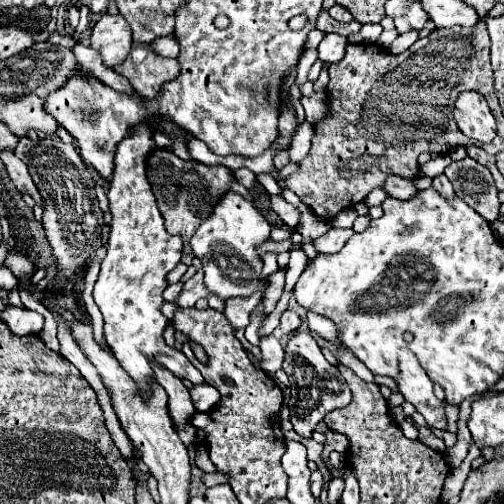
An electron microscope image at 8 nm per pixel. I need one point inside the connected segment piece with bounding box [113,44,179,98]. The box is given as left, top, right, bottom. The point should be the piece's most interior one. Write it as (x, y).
(146, 70)

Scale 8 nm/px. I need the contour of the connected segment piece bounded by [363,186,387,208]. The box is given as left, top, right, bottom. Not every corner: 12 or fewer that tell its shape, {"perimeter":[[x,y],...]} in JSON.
{"perimeter":[[381,186],[368,194],[363,201],[369,208],[381,206],[387,198]]}

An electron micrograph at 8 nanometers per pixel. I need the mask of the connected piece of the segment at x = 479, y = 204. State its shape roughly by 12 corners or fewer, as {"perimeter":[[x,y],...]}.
{"perimeter":[[473,158],[451,162],[455,194],[487,222],[499,218],[497,186]]}

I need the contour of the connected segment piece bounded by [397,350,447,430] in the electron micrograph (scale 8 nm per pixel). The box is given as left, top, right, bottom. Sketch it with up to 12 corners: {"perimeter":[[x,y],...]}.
{"perimeter":[[409,350],[399,352],[399,392],[429,426],[447,428],[445,402]]}

